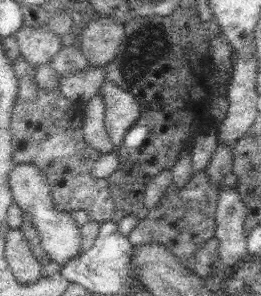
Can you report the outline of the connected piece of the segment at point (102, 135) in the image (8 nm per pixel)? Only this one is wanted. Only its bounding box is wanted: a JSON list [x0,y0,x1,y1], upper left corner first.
[82,92,116,154]

